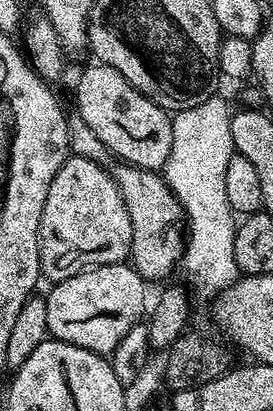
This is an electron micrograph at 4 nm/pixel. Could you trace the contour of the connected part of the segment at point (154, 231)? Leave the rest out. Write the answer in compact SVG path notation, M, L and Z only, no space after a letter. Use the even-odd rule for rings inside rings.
M123 163L111 166L110 172L122 195L126 215L130 215L132 232L130 264L145 282L160 281L175 265L177 268L181 264L184 255L186 244L184 208L178 203L178 199L159 172Z

